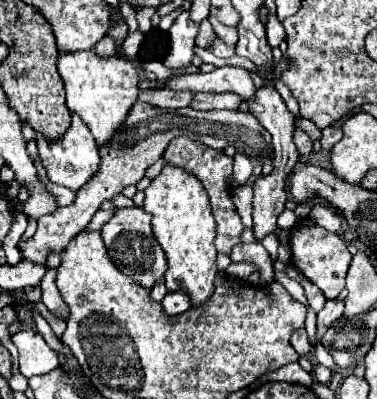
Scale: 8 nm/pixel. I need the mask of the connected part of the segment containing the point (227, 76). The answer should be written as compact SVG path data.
M219 67L211 73L185 73L185 75L171 75L163 87L155 87L149 91L159 91L159 89L171 89L171 91L211 91L211 93L221 93L221 91L233 91L241 95L243 99L251 99L255 95L255 85L249 77L247 69L241 67Z

